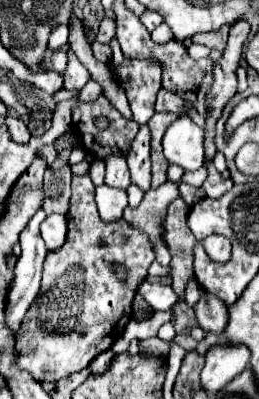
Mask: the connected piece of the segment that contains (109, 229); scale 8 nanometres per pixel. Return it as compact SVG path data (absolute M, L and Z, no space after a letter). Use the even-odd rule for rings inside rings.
M89 173L75 175L71 187L73 187L73 195L67 211L67 223L69 223L67 241L61 249L47 253L37 301L33 301L33 305L29 307L23 325L17 333L17 367L31 373L31 377L37 381L51 381L51 383L59 381L61 377L67 377L69 373L77 373L85 369L93 361L93 357L107 351L123 335L123 329L133 313L131 305L137 287L145 280L150 265L155 261L153 245L139 229L127 225L125 221L117 221L111 225L101 221L93 197L95 185ZM113 263L125 265L127 269L125 279L119 279L119 275L115 275Z

